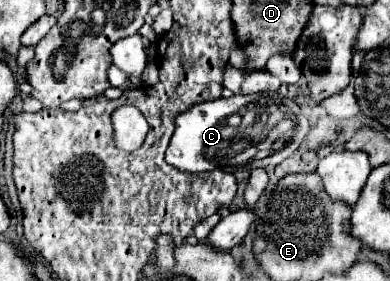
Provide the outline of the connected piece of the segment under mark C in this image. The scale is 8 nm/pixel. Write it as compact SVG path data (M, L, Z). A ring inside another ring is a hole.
M278 93L232 95L198 103L176 117L176 131L166 151L166 161L180 171L238 171L238 167L254 161L256 145L272 131L272 127L290 117L290 109Z

